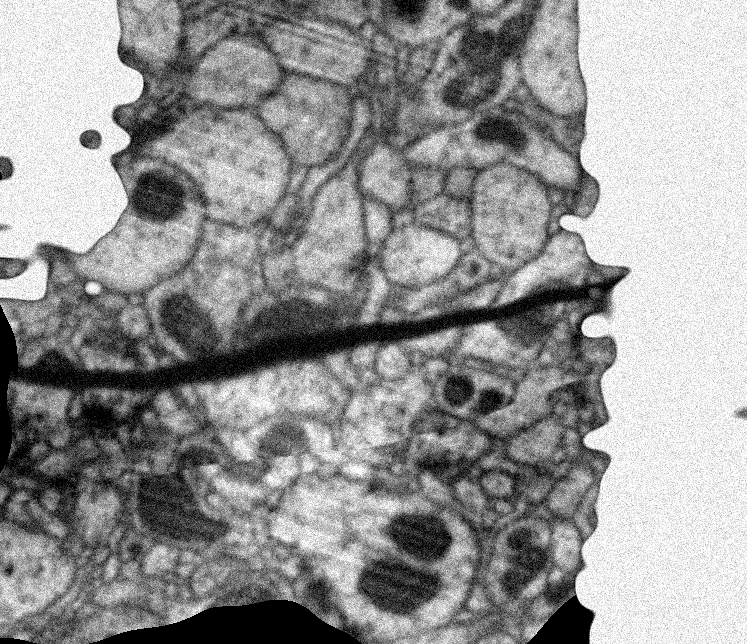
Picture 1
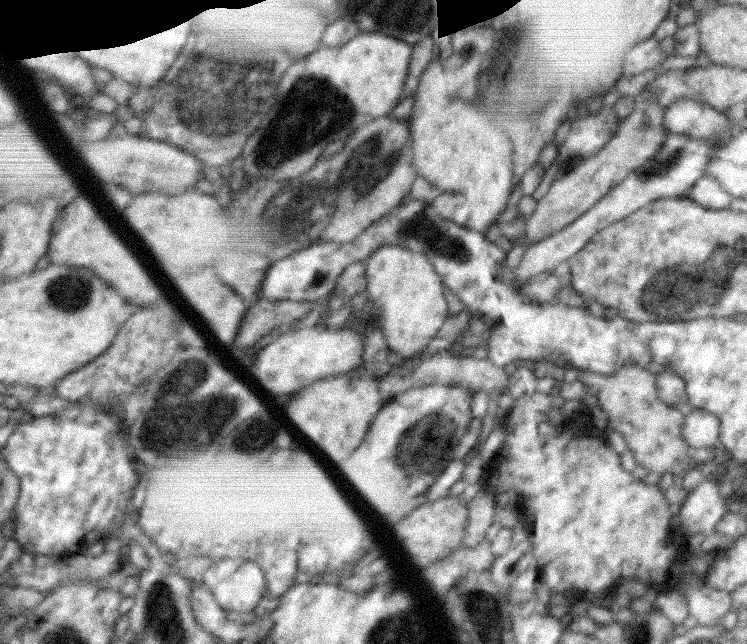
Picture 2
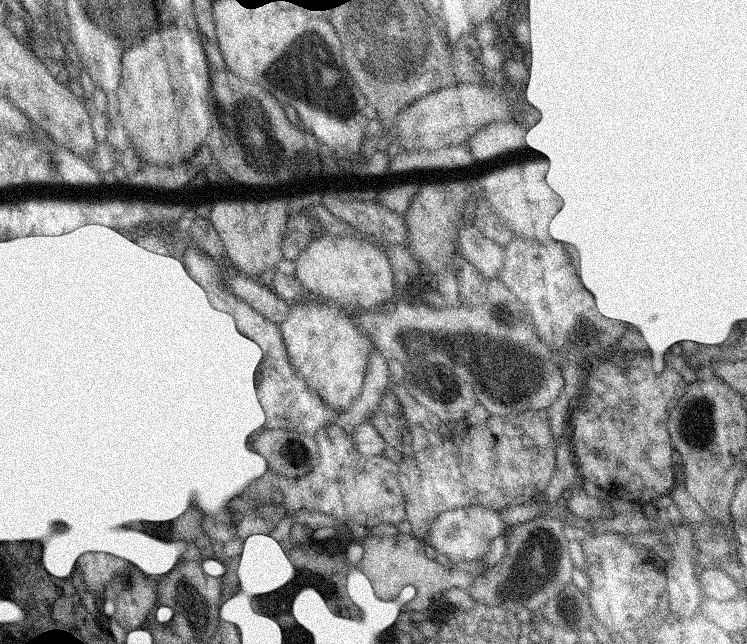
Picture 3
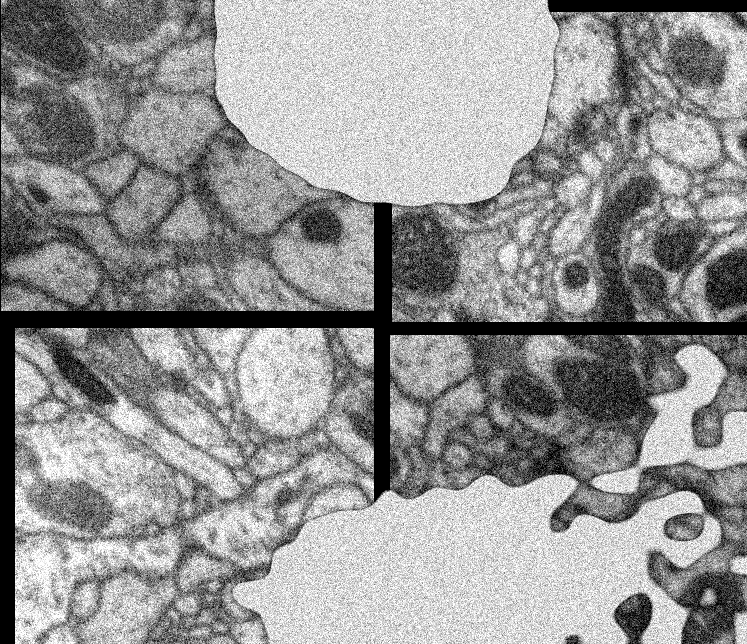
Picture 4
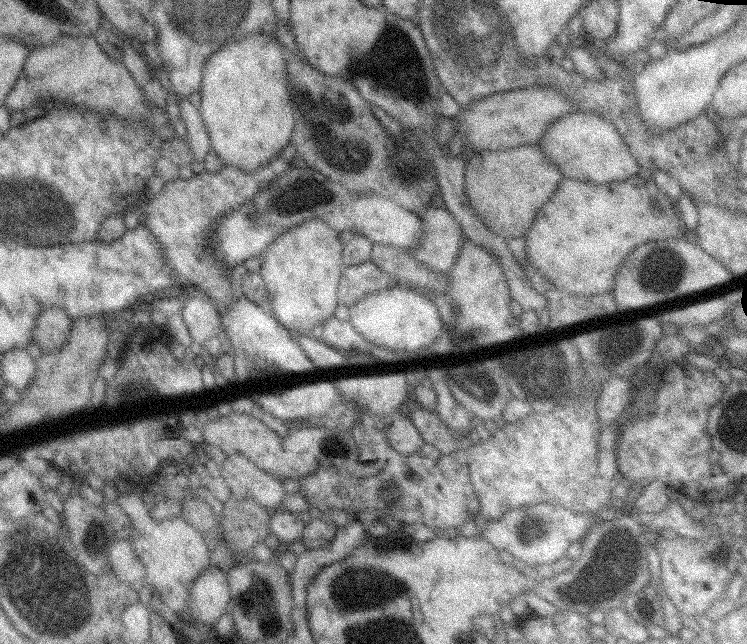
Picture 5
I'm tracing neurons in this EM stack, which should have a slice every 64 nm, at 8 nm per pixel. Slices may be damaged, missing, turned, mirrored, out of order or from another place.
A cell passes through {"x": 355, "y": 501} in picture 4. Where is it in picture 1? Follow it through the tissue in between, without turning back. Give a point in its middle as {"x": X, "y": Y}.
{"x": 512, "y": 208}

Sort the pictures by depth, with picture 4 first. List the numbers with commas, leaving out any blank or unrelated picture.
4, 2, 3, 5, 1

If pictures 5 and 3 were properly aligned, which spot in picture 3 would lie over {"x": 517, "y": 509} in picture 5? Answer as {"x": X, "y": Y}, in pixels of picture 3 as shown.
{"x": 444, "y": 508}

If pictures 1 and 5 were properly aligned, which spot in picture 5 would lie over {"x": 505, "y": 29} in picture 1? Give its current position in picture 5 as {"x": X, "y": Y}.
{"x": 308, "y": 92}

